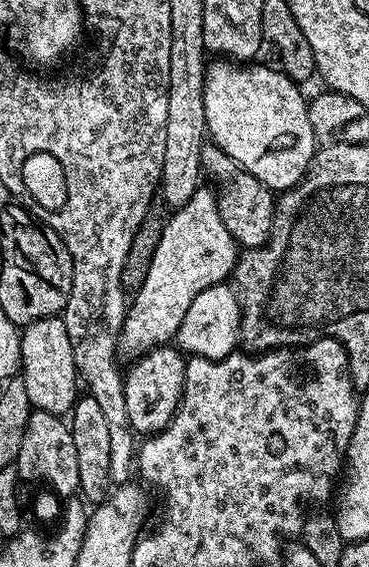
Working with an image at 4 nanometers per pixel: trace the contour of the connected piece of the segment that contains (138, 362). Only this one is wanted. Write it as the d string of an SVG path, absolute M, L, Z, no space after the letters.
M159 346L144 352L124 372L124 406L128 406L128 422L135 433L153 434L170 425L174 411L182 400L186 377L186 360L174 346Z

